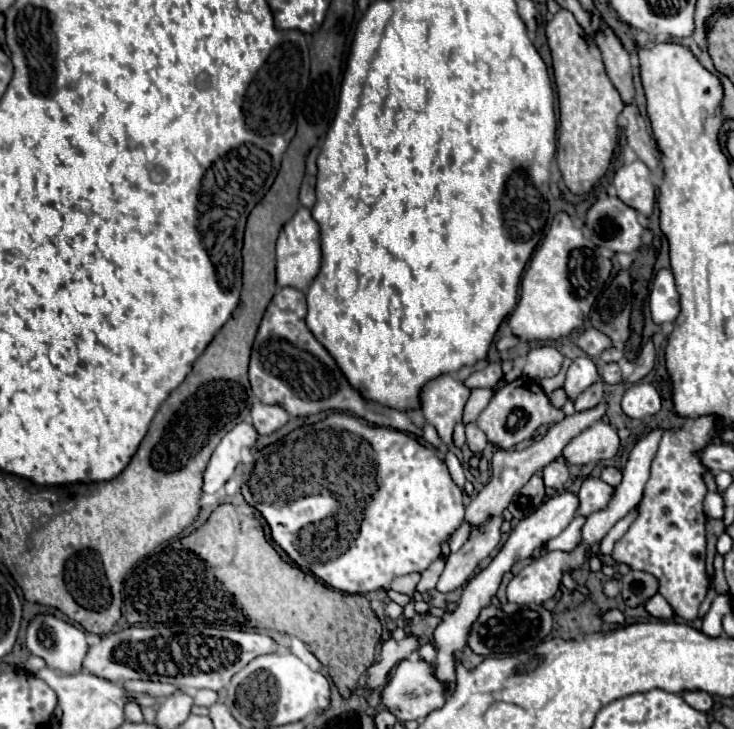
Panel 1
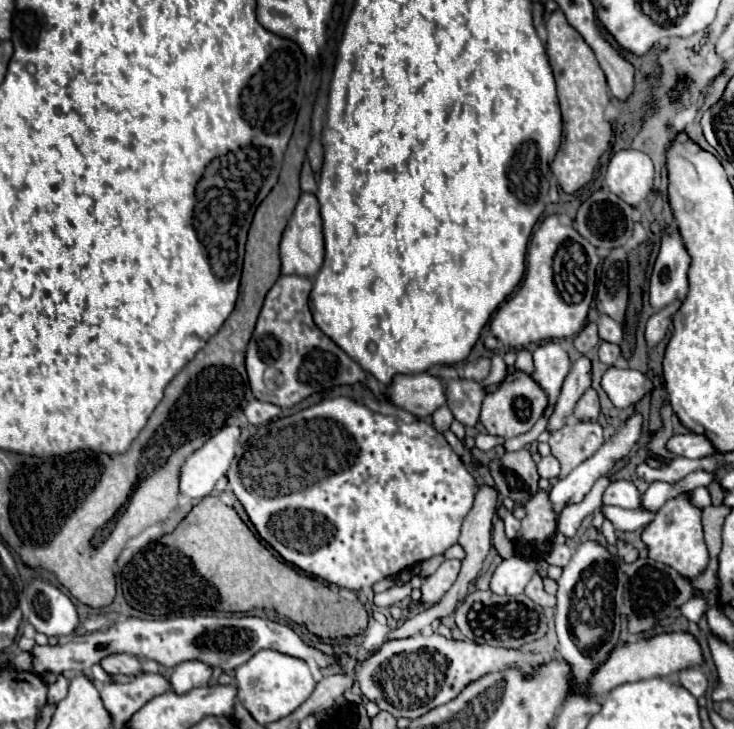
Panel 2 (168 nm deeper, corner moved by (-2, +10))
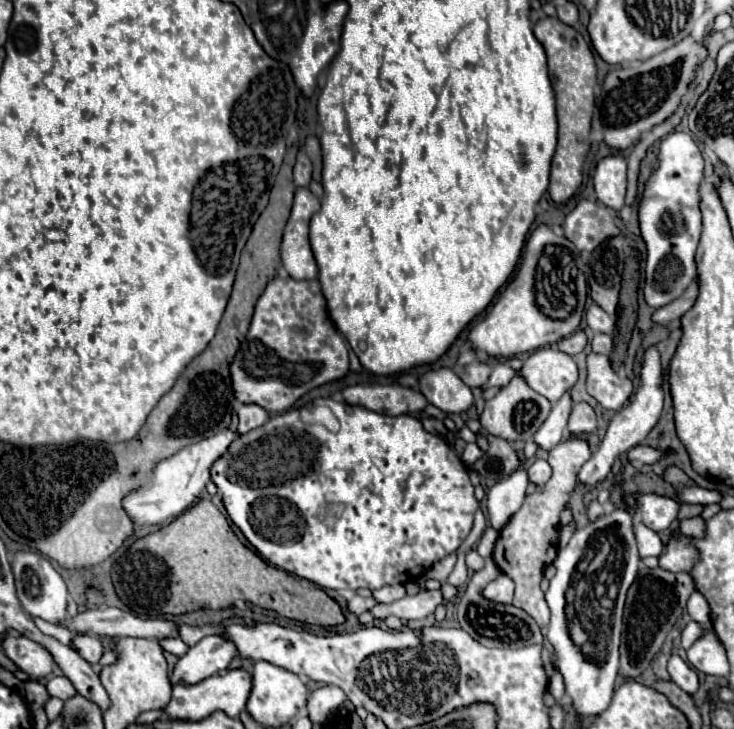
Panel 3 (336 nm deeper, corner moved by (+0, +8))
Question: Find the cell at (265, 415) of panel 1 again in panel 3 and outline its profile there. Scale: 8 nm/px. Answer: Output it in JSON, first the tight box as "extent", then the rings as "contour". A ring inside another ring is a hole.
{"extent":[237,404,267,434],"contour":[[[243,404],[239,408],[239,426],[237,434],[247,434],[253,428],[259,428],[267,418],[267,412],[257,404]]]}

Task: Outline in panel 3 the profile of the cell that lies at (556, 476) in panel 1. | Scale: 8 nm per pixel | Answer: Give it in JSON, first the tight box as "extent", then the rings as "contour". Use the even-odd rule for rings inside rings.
{"extent":[527,460,551,488],"contour":[[[535,460],[535,462],[529,466],[527,474],[529,474],[529,482],[533,482],[535,486],[541,488],[541,486],[545,486],[545,482],[551,478],[551,466],[549,466],[547,460]]]}

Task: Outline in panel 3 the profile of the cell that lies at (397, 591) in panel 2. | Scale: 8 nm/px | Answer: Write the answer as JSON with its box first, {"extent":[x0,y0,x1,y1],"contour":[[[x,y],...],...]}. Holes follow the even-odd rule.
{"extent":[347,596,375,616],"contour":[[[353,596],[351,600],[347,600],[347,608],[349,612],[353,612],[355,616],[359,616],[365,610],[371,610],[375,606],[375,598],[361,598],[361,596]]]}

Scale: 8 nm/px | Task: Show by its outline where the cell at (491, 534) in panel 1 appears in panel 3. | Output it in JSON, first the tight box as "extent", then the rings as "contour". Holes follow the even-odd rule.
{"extent":[371,590,441,620],"contour":[[[421,590],[413,598],[405,596],[401,600],[395,600],[391,604],[377,604],[371,614],[377,620],[385,620],[387,616],[397,616],[401,620],[413,620],[413,618],[425,618],[433,614],[433,610],[441,604],[441,590]]]}

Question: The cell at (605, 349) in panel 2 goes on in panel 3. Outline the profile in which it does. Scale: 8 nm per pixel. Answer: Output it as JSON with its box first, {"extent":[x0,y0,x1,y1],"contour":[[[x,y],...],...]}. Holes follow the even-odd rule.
{"extent":[591,334,613,354],"contour":[[[595,334],[591,340],[591,346],[599,354],[609,354],[613,348],[613,338],[609,334]]]}

